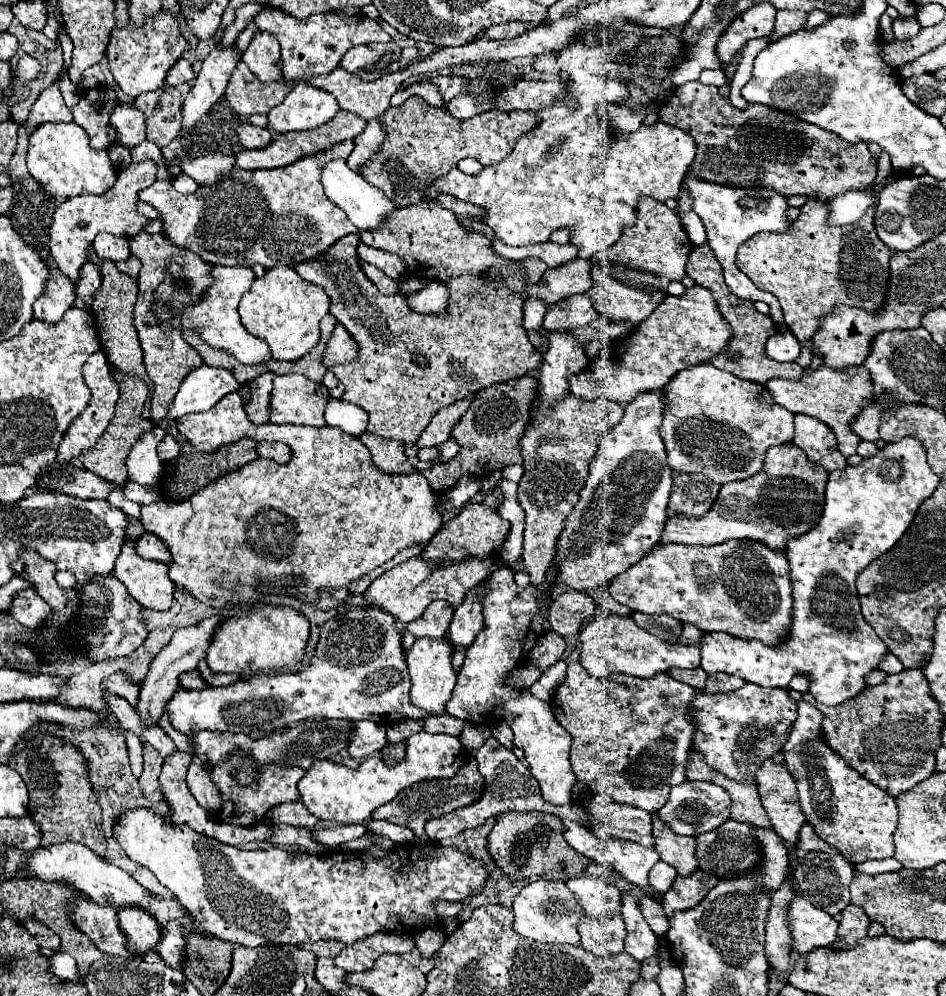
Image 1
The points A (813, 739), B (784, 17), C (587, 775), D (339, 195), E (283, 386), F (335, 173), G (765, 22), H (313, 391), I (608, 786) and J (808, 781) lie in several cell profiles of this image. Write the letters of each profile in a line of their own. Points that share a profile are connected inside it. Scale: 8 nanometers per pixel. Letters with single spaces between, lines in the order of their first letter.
A J
B
C I
D F
E H
G

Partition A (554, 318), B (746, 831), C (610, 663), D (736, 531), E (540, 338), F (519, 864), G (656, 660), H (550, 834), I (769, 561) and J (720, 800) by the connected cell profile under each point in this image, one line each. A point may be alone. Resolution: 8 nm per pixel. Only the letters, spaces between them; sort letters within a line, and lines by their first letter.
A
B
C G
D
E
F H
I
J

